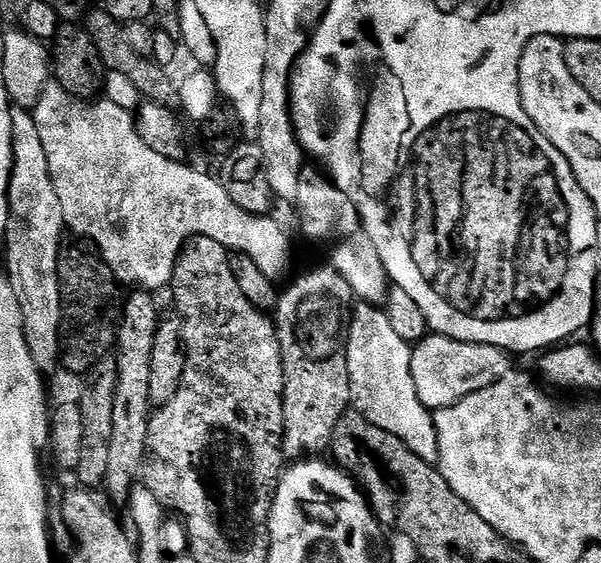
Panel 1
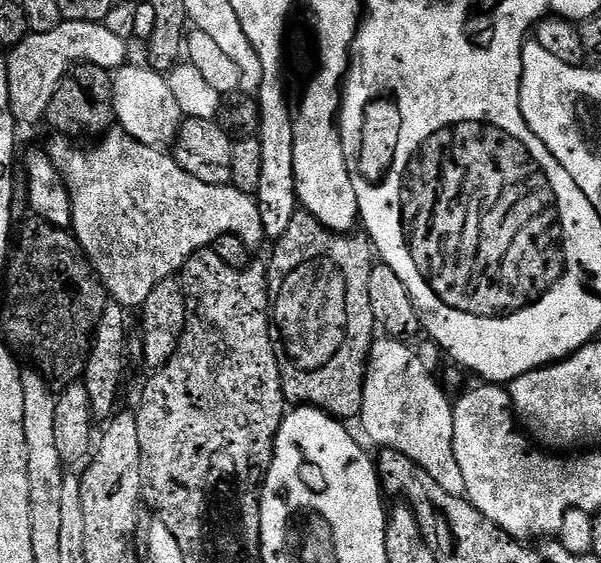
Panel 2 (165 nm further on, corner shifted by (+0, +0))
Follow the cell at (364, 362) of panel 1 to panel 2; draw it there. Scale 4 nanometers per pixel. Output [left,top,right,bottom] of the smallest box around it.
[358,338,464,496]

